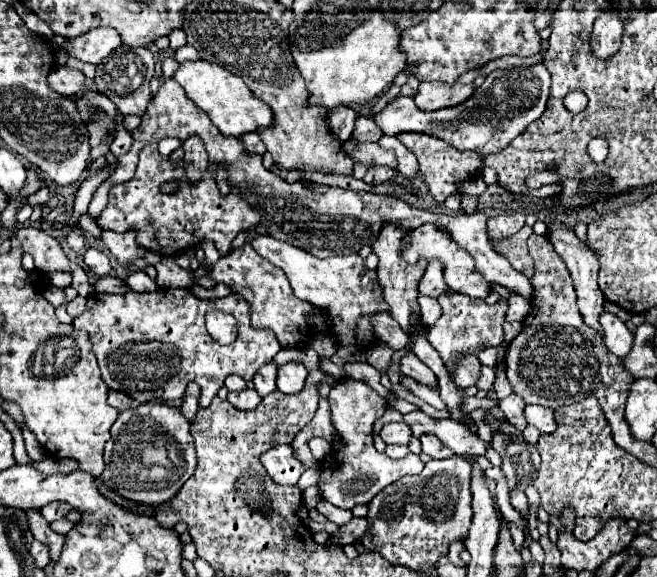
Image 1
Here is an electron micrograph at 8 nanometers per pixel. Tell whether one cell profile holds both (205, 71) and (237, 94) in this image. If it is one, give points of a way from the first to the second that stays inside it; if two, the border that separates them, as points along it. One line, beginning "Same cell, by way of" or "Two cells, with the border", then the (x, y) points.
Same cell, by way of (222, 85)

